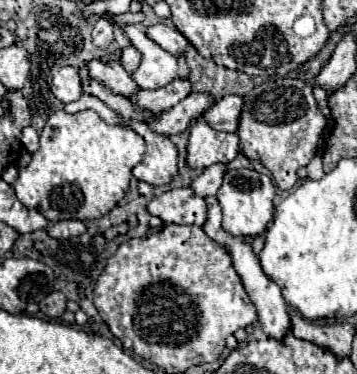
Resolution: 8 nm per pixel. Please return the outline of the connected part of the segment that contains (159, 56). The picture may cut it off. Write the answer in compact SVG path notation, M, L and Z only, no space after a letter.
M127 25L125 35L129 37L131 45L137 45L139 53L143 55L139 69L133 73L133 79L141 89L165 87L177 77L177 57L147 39L143 25Z

